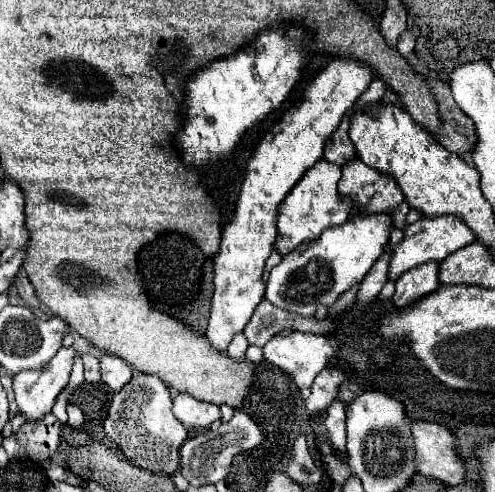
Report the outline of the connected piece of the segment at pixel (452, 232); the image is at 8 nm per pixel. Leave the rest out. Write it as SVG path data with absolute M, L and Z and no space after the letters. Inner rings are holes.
M440 215L440 217L424 217L412 225L406 227L404 231L404 239L400 241L400 245L394 249L394 257L390 261L390 279L398 279L404 271L422 265L426 261L442 261L444 257L448 257L450 253L458 251L460 247L470 245L472 241L476 241L474 231L456 215Z

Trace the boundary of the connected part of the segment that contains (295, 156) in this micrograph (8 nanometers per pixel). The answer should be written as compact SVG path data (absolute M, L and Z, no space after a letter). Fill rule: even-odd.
M334 59L324 71L318 73L318 77L306 87L302 105L298 109L290 107L282 121L266 133L266 137L260 141L254 157L248 161L248 173L242 183L242 191L236 203L236 217L226 225L222 233L222 245L220 253L214 259L214 295L212 295L212 309L210 309L210 321L206 329L206 339L212 347L218 351L226 351L230 345L232 337L240 333L246 325L248 319L252 319L252 313L256 311L256 305L264 299L264 281L262 281L262 271L266 265L266 259L272 253L272 245L276 241L276 217L280 211L282 199L290 193L290 189L296 185L296 181L318 161L322 159L324 153L324 143L326 139L338 129L342 117L346 115L348 109L354 107L356 99L368 89L370 81L374 79L374 71L368 63L358 61L358 59Z

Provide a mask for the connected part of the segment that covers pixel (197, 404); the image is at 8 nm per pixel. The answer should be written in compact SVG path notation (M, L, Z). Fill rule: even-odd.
M178 393L172 399L172 413L186 427L210 427L212 421L220 419L218 405L192 399L184 393Z

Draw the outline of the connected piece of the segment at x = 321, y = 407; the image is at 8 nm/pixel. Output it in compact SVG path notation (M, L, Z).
M324 369L320 375L314 379L314 385L310 387L310 397L306 399L306 409L310 415L316 415L320 411L326 411L326 407L336 399L336 389L338 385L346 379L344 371L338 369Z

